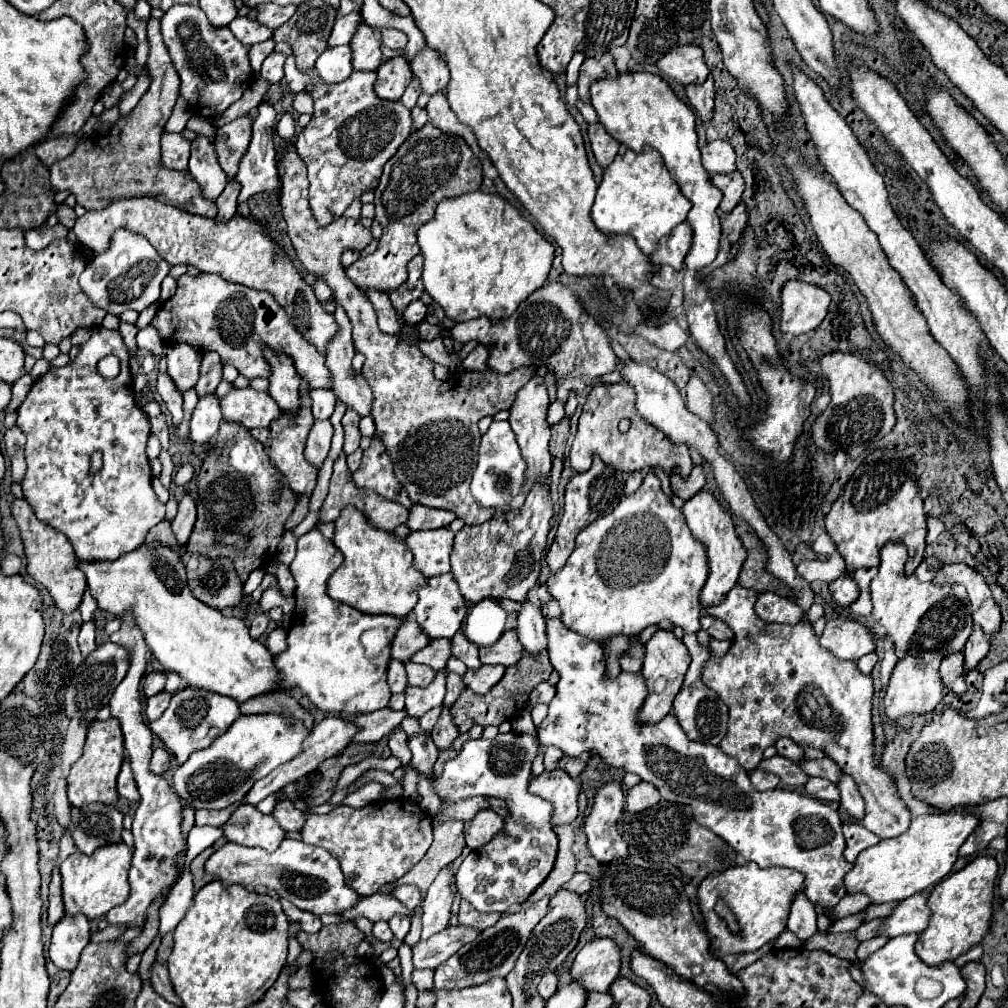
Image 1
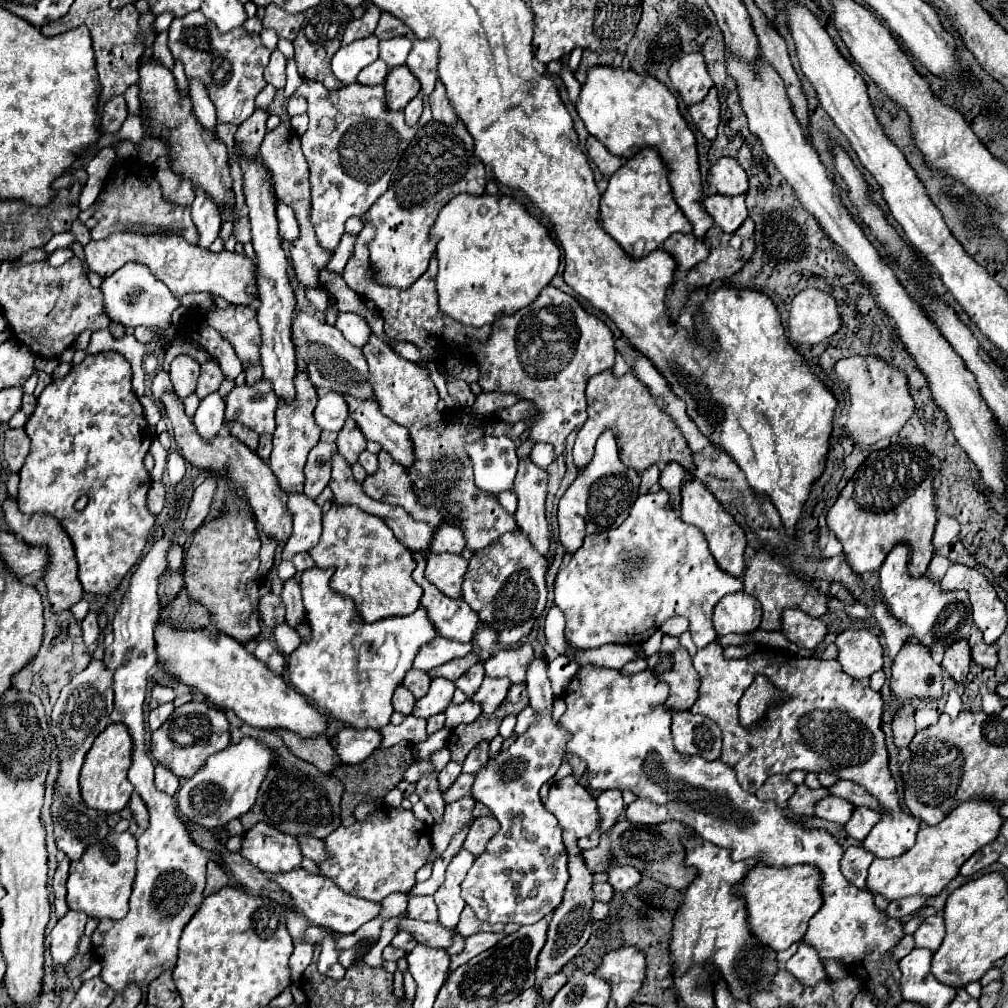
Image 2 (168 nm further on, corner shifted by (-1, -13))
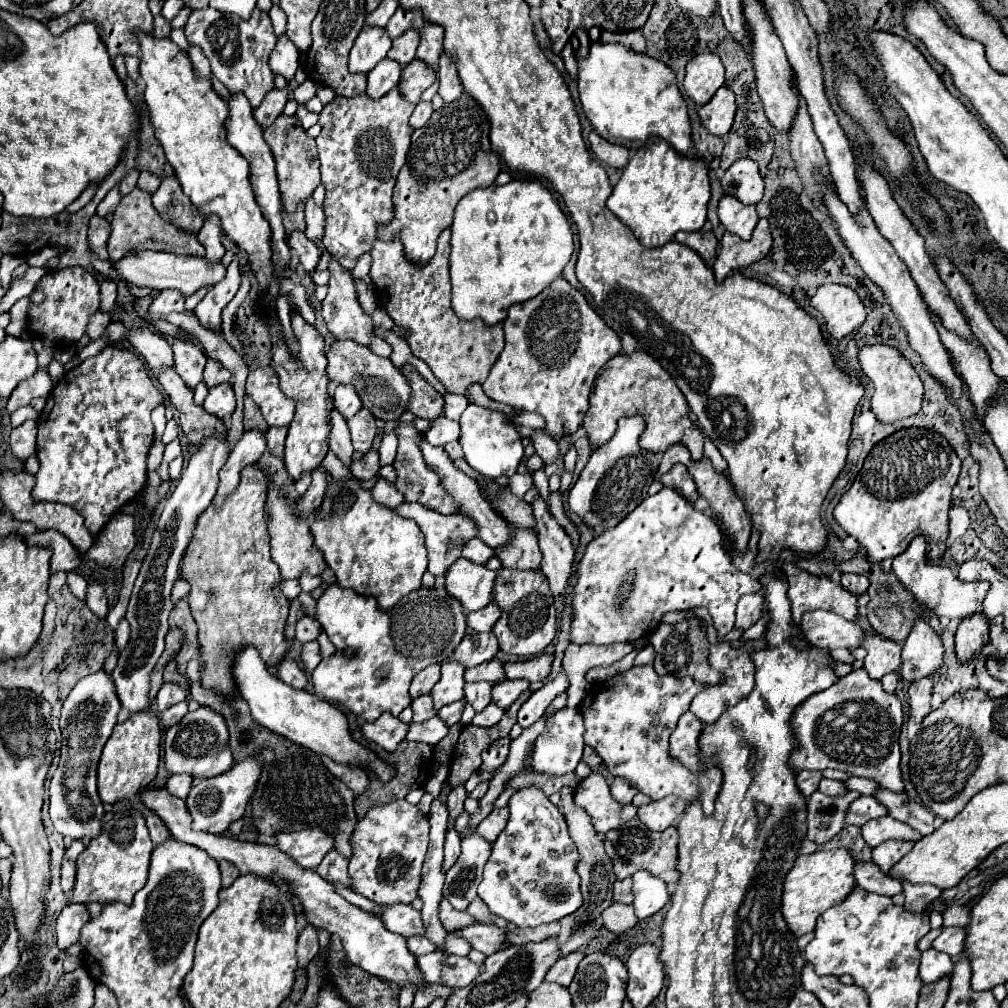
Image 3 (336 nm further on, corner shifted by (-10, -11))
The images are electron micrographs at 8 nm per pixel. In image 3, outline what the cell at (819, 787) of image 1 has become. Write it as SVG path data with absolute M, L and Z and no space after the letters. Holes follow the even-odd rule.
M859 797L857 801L853 801L853 805L847 811L847 825L863 827L867 821L879 819L885 815L887 815L885 805L881 805L875 797Z

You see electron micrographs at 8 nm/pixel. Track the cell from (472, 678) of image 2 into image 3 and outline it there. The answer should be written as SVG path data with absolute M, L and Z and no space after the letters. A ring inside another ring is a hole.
M487 681L467 683L465 685L465 699L471 703L475 713L481 713L491 703L491 685Z

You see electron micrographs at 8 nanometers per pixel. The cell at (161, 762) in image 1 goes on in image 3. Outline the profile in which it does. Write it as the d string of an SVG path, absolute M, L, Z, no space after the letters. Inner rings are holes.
M181 773L181 775L171 775L169 781L167 781L167 785L165 785L165 789L167 789L171 795L175 795L175 797L185 799L187 793L189 793L189 789L191 789L191 785L193 785L193 777Z

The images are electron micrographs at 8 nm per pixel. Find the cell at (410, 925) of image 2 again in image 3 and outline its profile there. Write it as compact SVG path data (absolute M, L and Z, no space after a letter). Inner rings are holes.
M471 925L467 929L461 929L461 937L465 937L473 949L485 953L485 955L493 955L505 947L509 947L509 943L505 941L509 929L501 929L501 927L495 927L495 925Z

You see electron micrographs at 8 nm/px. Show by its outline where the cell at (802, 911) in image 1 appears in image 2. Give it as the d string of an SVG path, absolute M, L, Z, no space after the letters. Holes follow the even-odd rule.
M802 941L796 955L786 963L786 969L804 985L816 985L818 981L826 979L822 969L822 959L816 955L816 951L812 951L812 947L808 947Z

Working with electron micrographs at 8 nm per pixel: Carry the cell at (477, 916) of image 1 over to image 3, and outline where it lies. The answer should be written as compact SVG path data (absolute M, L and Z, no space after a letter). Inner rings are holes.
M475 897L475 899L469 903L467 911L469 911L479 923L485 923L485 925L497 925L497 927L507 927L507 925L509 925L505 919L495 917L493 913L489 913L489 907L481 901L481 897Z

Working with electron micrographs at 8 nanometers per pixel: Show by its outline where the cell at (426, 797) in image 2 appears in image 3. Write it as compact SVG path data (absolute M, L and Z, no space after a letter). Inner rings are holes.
M451 829L445 839L445 859L443 859L445 871L449 871L455 865L459 853L461 853L461 839L459 839L459 833L455 829Z

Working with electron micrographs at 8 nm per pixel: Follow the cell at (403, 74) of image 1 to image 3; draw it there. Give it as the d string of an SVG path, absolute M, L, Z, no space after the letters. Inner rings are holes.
M413 59L401 73L401 81L399 81L399 91L407 101L419 103L421 93L433 85L437 81L437 73L433 69L429 69L423 61Z

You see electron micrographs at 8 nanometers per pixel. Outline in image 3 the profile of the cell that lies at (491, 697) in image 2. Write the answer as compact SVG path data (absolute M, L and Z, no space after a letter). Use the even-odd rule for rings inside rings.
M507 679L507 681L503 681L503 683L497 683L497 685L493 687L493 703L499 705L501 709L509 709L509 705L511 705L513 701L517 701L517 697L519 697L525 689L529 689L529 687L531 687L531 683L529 683L529 681L523 681L523 679L517 679L517 681Z

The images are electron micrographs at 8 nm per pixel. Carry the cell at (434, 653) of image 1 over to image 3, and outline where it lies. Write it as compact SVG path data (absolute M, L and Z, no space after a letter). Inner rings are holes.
M497 659L465 671L465 681L469 681L469 683L473 683L473 681L489 681L491 685L497 685L497 683L501 683L505 679L507 677L505 677L503 663L497 661Z

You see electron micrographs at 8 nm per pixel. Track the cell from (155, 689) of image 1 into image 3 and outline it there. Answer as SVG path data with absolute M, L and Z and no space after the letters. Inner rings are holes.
M163 683L163 687L157 693L157 709L159 711L169 709L169 707L173 707L179 701L185 701L185 699L187 699L187 693L179 685L175 685L175 683Z

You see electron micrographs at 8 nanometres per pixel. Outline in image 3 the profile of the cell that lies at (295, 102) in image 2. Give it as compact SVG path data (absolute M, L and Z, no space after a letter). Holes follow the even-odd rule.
M307 79L307 81L303 81L303 83L295 89L293 97L295 97L299 103L305 103L305 101L309 101L311 97L315 97L315 91L317 91L317 83L313 83L311 79Z

